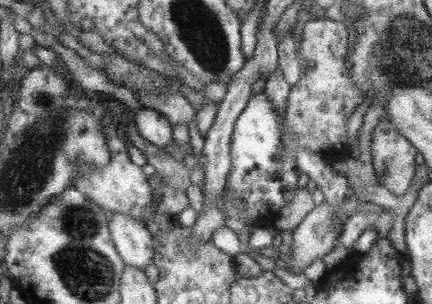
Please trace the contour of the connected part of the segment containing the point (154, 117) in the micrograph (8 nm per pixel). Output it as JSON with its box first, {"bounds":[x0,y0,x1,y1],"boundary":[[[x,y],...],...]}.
{"bounds":[134,108,174,149],"boundary":[[[140,108],[136,110],[134,120],[140,133],[154,145],[165,149],[168,144],[174,142],[173,123],[157,109]]]}

